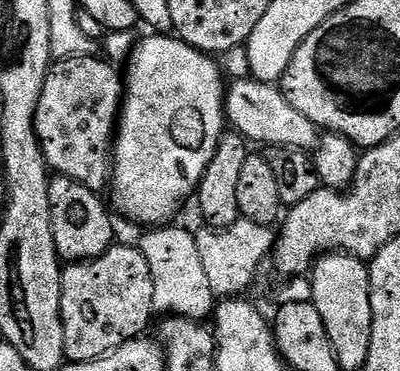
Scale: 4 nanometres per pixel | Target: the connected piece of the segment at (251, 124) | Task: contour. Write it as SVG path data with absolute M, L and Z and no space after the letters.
M246 79L228 86L225 95L225 115L228 124L254 146L276 147L279 149L303 149L312 151L317 148L319 130L307 115L295 111L287 103L284 93L276 84L267 85L262 81Z

